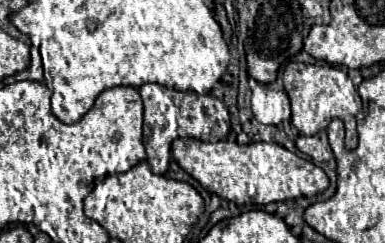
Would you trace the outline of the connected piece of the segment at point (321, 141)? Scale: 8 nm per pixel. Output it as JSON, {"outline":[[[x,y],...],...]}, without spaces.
{"outline":[[[320,131],[320,133],[312,135],[312,137],[300,135],[300,137],[296,139],[296,147],[298,147],[304,155],[312,157],[314,161],[330,161],[330,159],[334,157],[334,155],[332,155],[332,149],[330,149],[330,145],[328,145],[326,131]]]}

